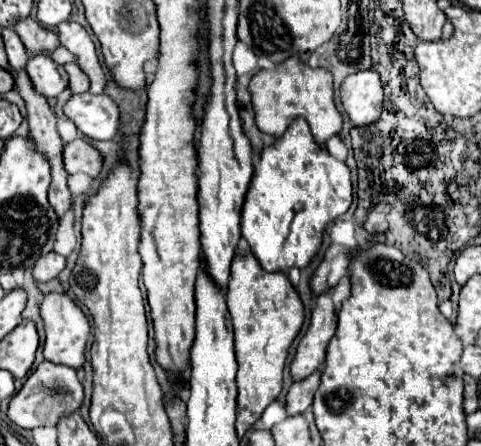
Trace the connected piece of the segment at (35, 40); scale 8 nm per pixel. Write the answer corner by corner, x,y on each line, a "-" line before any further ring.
25,18
25,20
17,20
17,24
13,26
17,36
21,38
21,42
25,44
27,52
31,56
41,54
45,50
55,50
59,46
59,38
57,34
53,34
51,30
45,30
43,26
39,26
39,22
35,22
33,18

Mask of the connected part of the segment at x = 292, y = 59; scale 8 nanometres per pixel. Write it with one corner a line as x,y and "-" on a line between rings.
289,56
289,60
283,60
281,64
277,64
275,70
259,70
249,82
249,94
251,94
251,102
253,102
253,110
255,110
255,122
257,122
259,130
263,130
267,134
281,136
285,132
285,128
291,124
291,120
295,120
297,116
303,116
311,126
313,138
319,144
325,144
343,126
343,118
341,118
341,114
339,114
339,110
335,108
335,102
333,102
331,72
325,70
325,68
309,68
307,64
303,64
299,60
299,56

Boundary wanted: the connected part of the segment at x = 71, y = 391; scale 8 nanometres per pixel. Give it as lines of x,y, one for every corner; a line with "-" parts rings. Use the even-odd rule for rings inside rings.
45,360
27,378
23,388
11,398
7,416
17,426
29,428
29,430
37,428
37,426
55,426
61,416
67,416
67,414
73,414
75,410
79,410
81,402
83,402
83,384
81,384
75,368
69,368
65,364
59,366
59,364
-
43,382
59,382
59,390
49,390
47,386
43,386

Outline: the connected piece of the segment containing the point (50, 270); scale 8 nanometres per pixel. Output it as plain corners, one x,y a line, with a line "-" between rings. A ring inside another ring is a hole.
49,252
47,256
41,256
35,266
33,266
33,276
39,282
47,282
55,278
61,270
65,268
65,258
59,256
57,252

